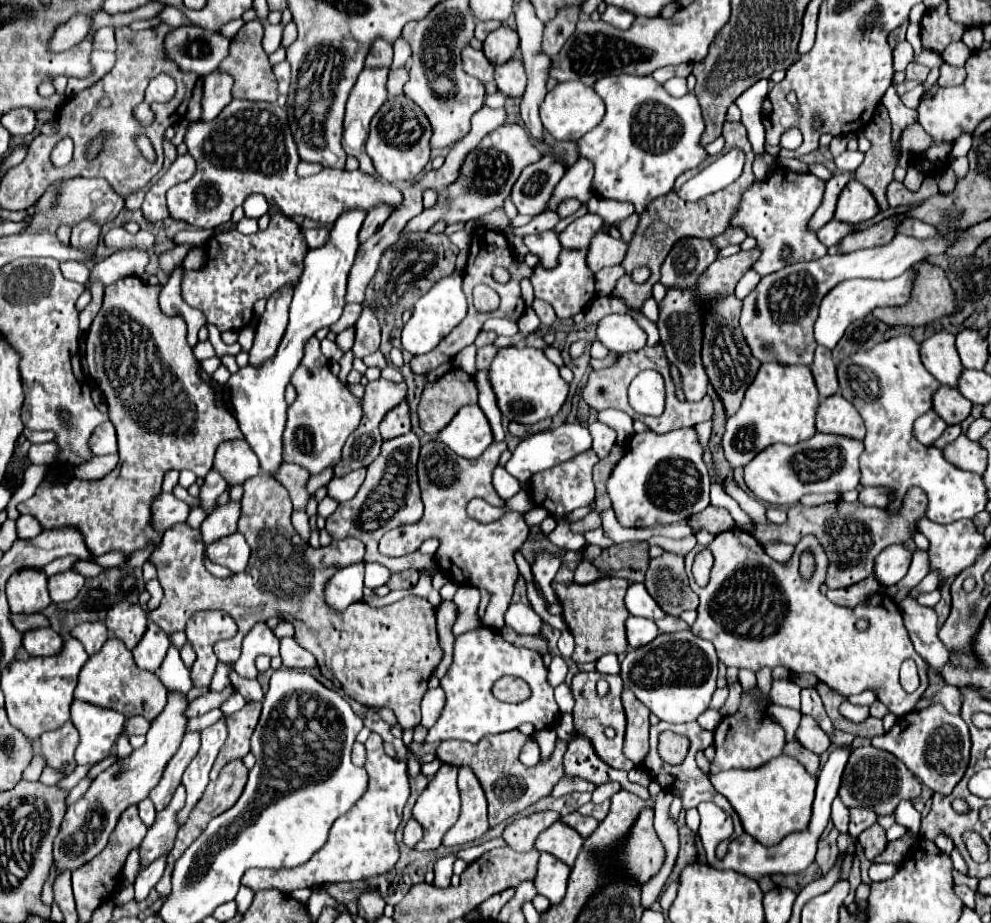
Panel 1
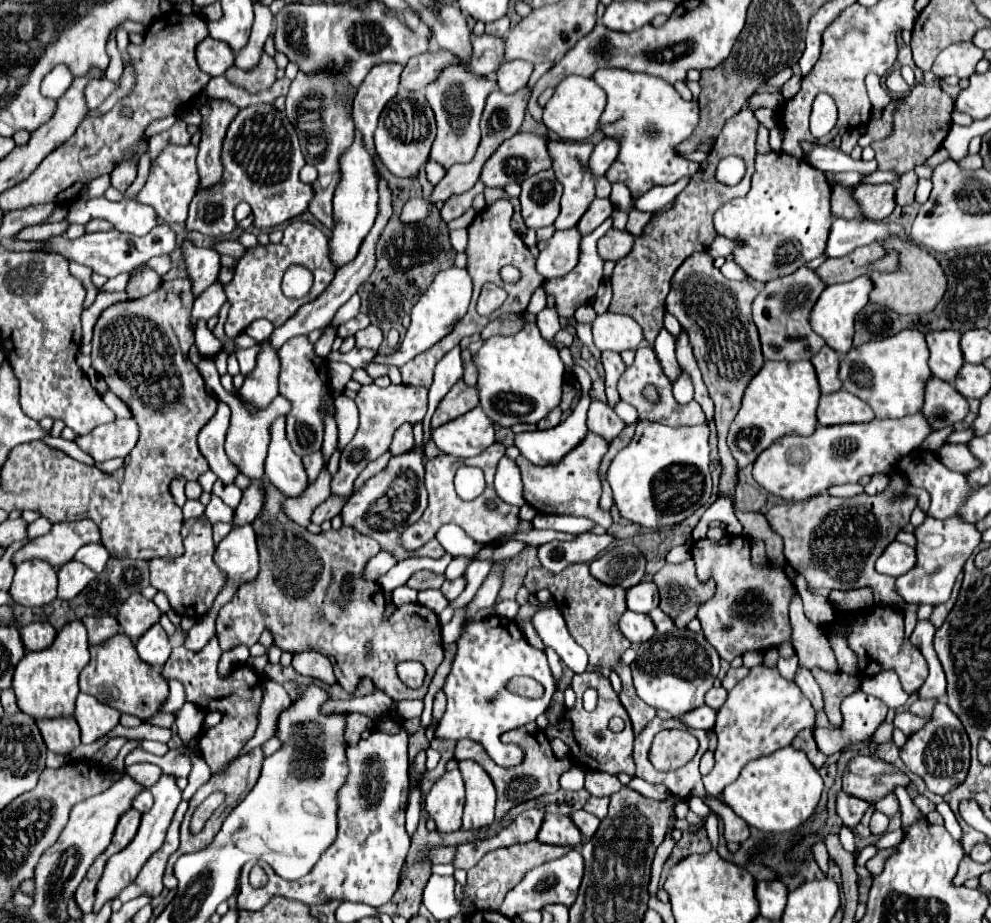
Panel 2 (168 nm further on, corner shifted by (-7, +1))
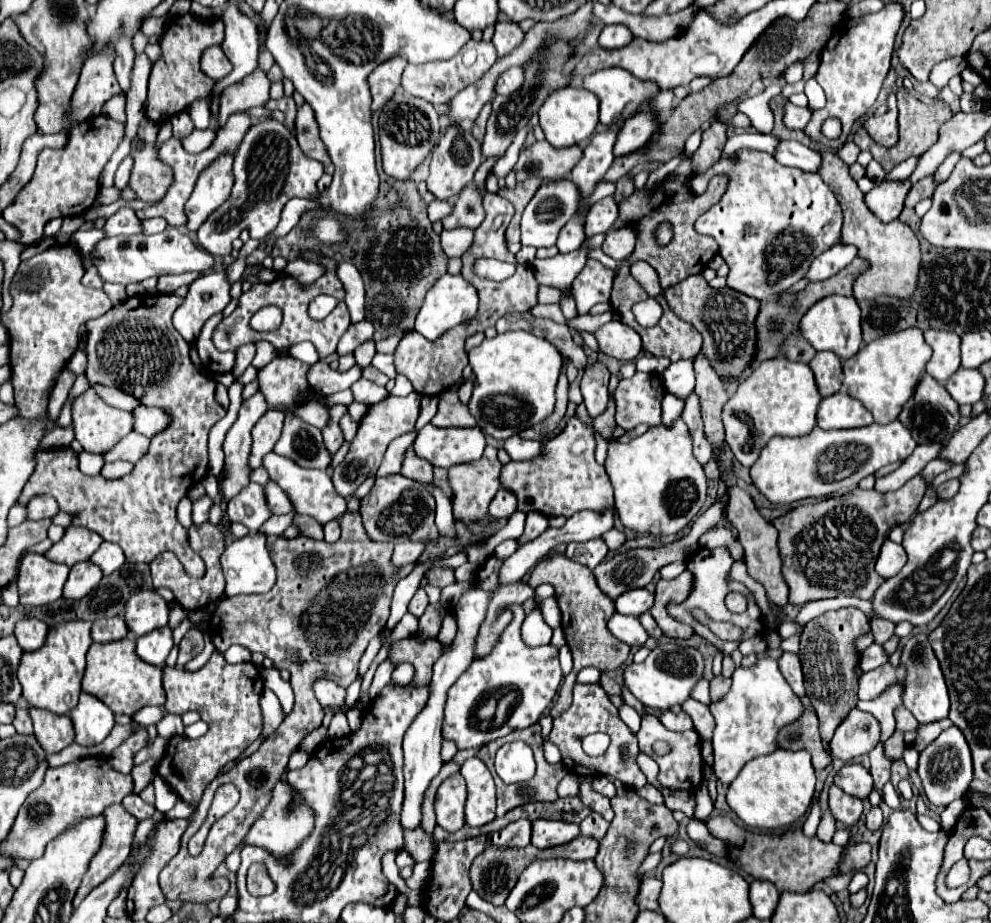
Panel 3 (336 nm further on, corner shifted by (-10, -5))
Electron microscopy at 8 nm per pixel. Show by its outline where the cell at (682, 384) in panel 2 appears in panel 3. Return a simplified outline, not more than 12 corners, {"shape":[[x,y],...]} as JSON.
{"shape":[[679,418],[627,444],[605,470],[633,532],[681,532],[707,480]]}

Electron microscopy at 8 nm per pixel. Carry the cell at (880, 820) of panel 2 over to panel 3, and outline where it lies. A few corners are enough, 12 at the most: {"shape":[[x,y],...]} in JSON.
{"shape":[[875,806],[865,816],[869,830],[879,830],[883,824],[881,808]]}

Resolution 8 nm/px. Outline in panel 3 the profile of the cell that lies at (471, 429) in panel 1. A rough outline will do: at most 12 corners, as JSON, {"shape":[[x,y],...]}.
{"shape":[[477,428],[419,430],[413,450],[431,466],[481,458]]}

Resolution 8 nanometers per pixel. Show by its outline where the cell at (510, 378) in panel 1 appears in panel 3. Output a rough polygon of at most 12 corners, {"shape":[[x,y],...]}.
{"shape":[[531,332],[471,348],[469,400],[507,440],[553,412],[561,354]]}

